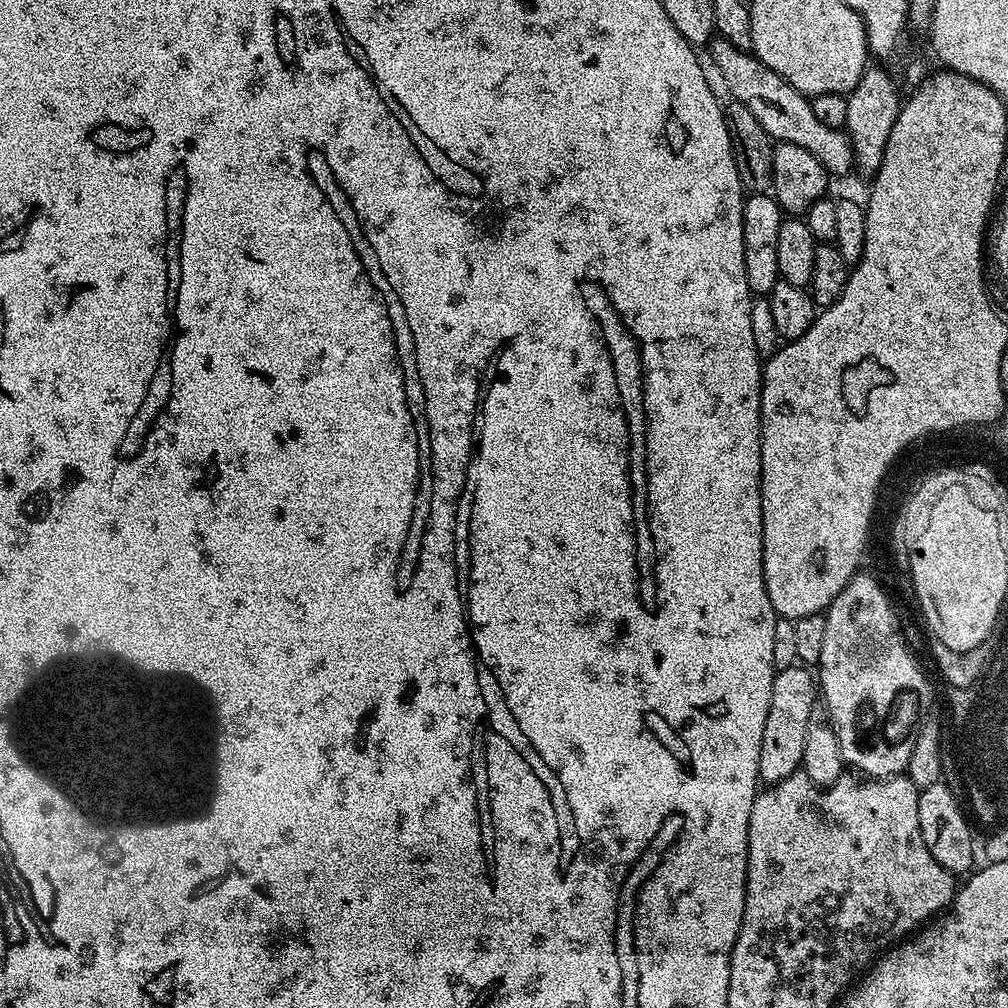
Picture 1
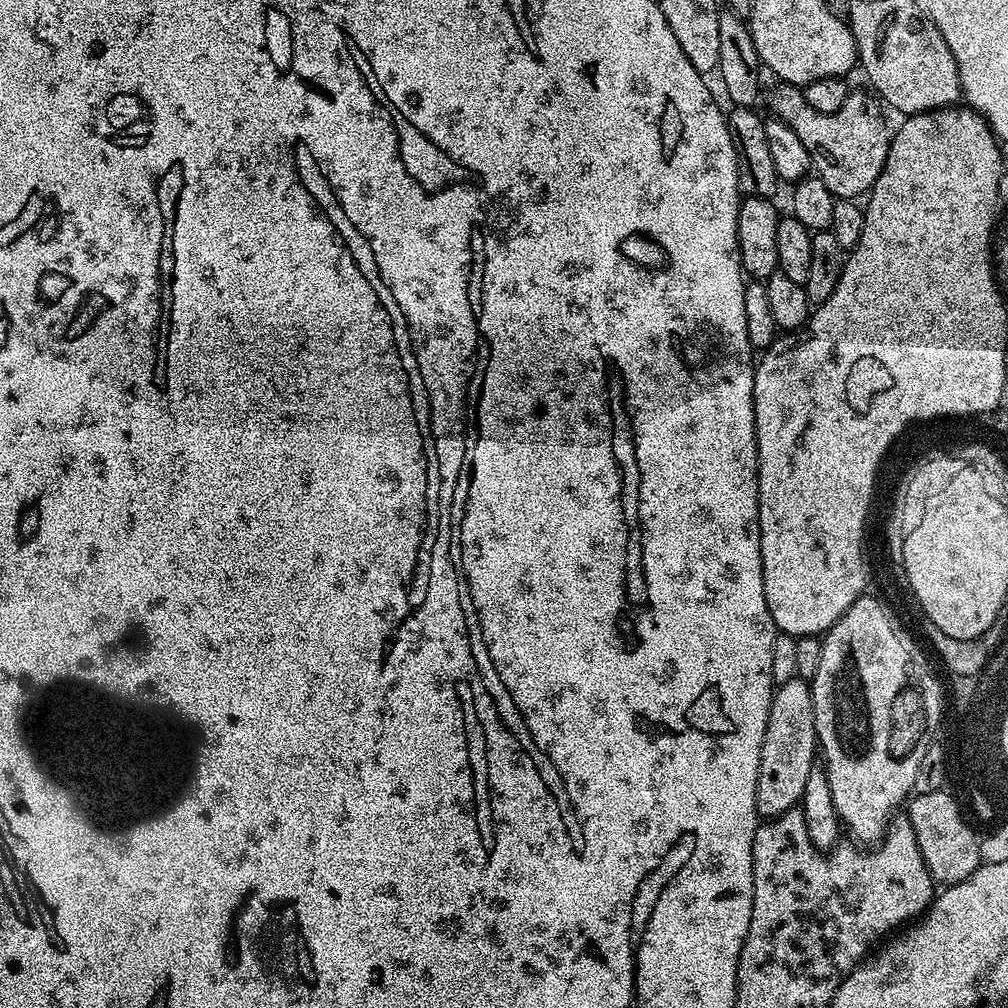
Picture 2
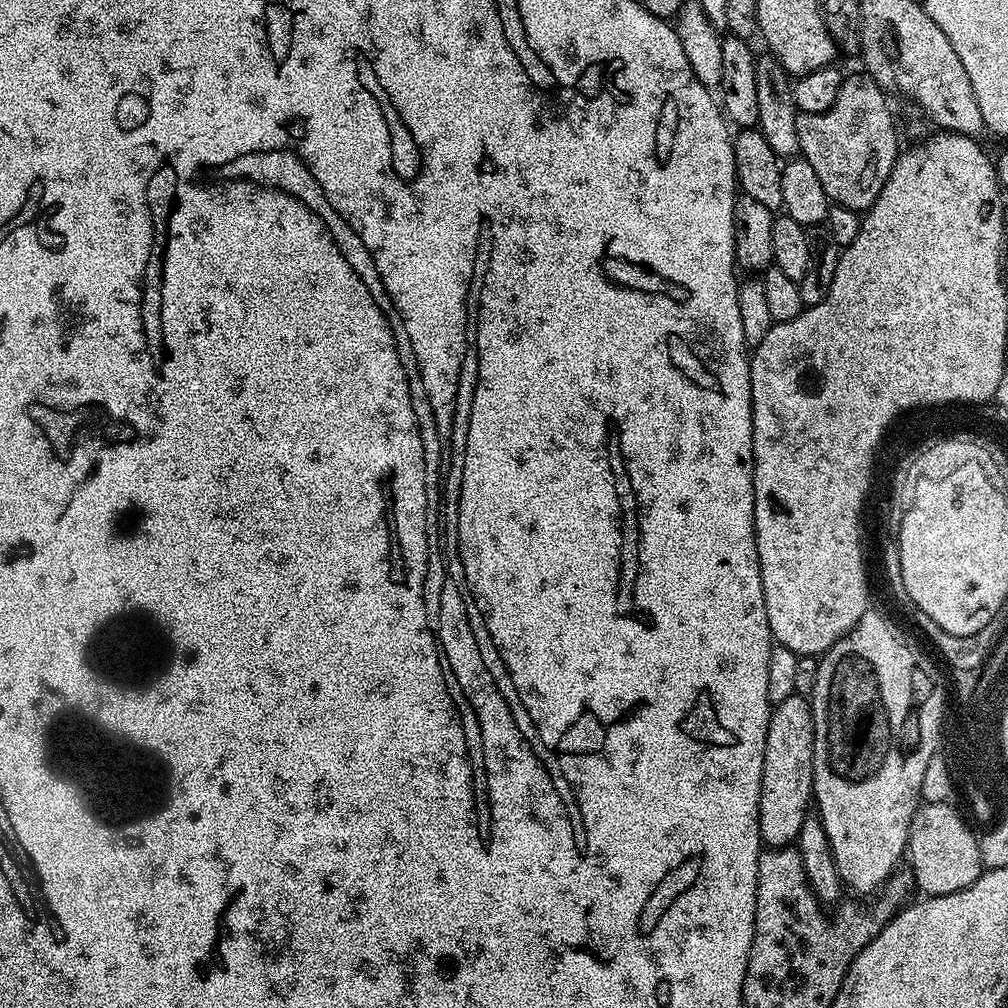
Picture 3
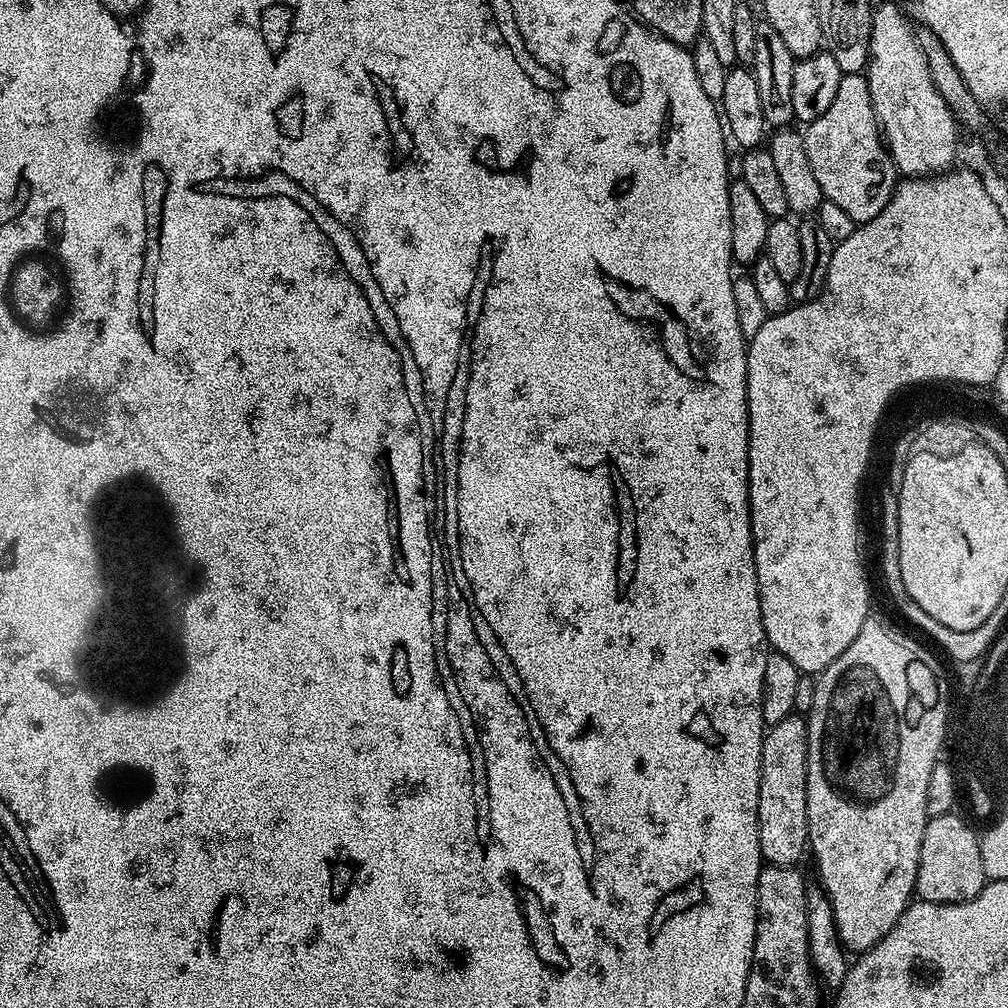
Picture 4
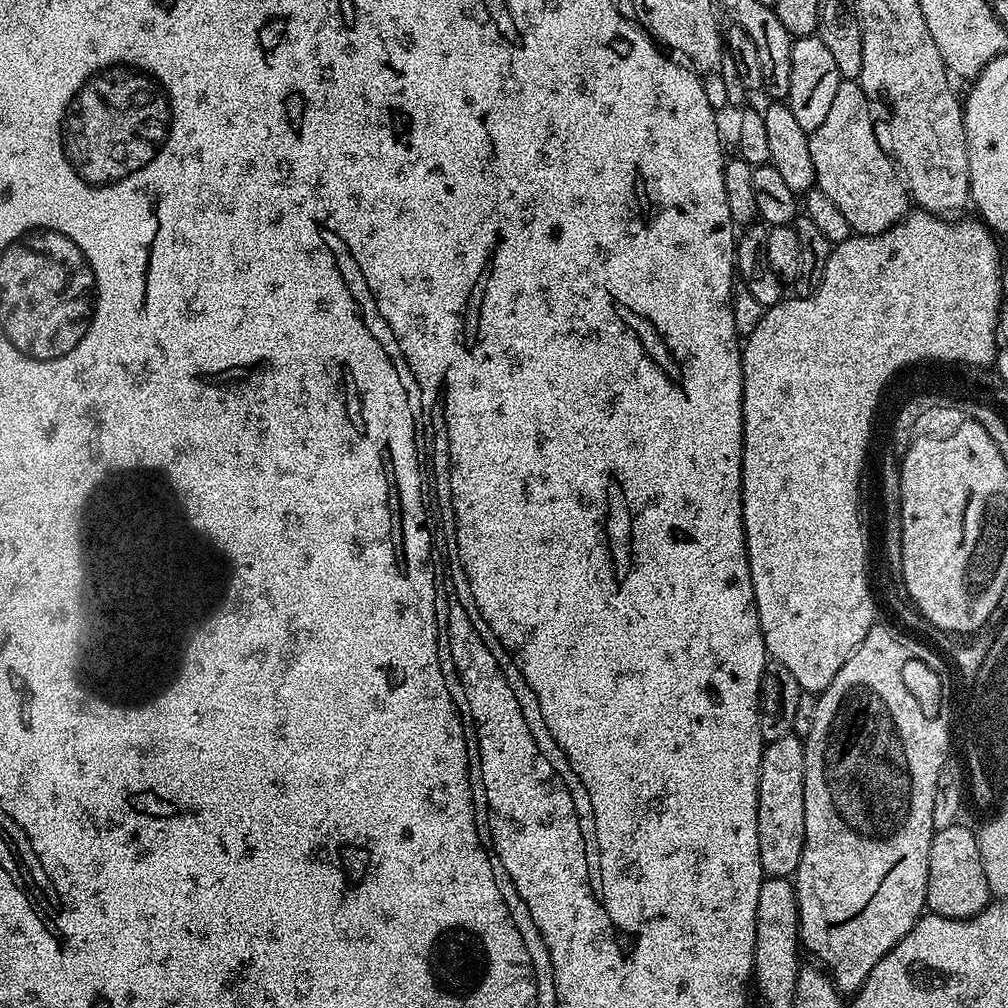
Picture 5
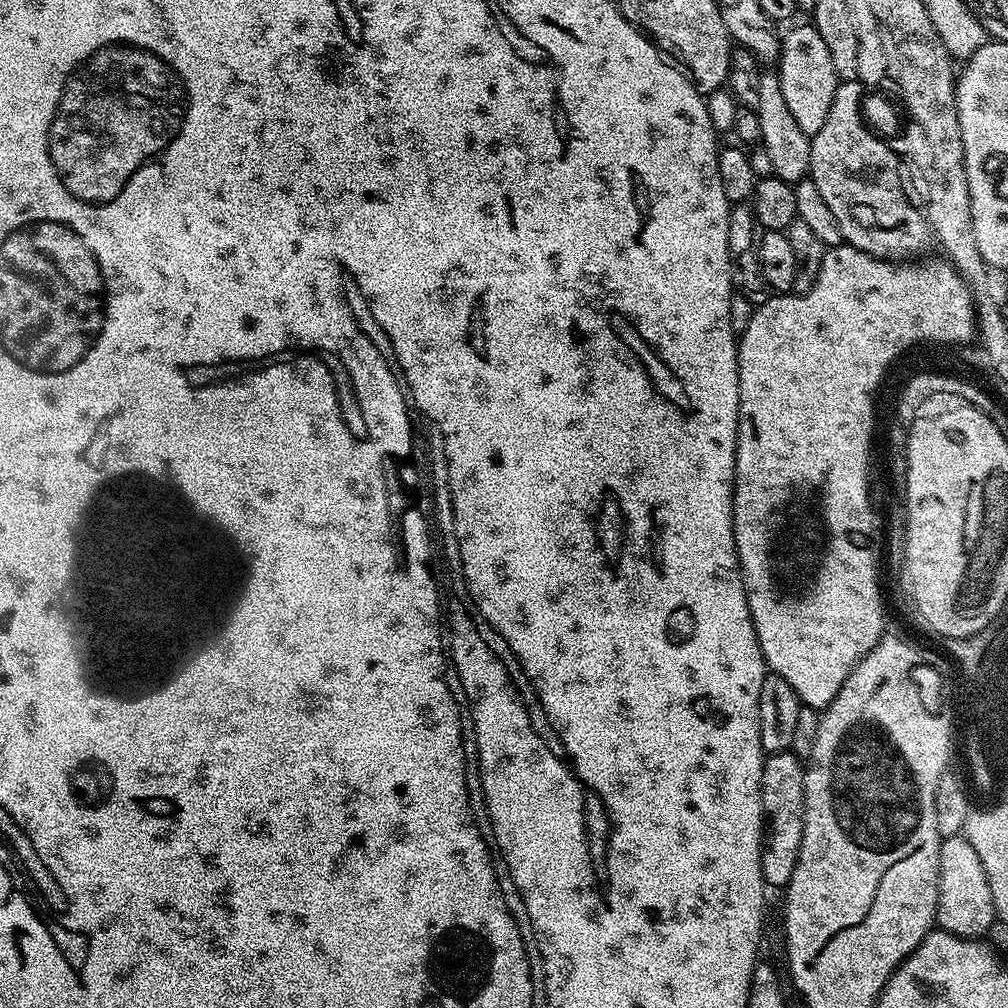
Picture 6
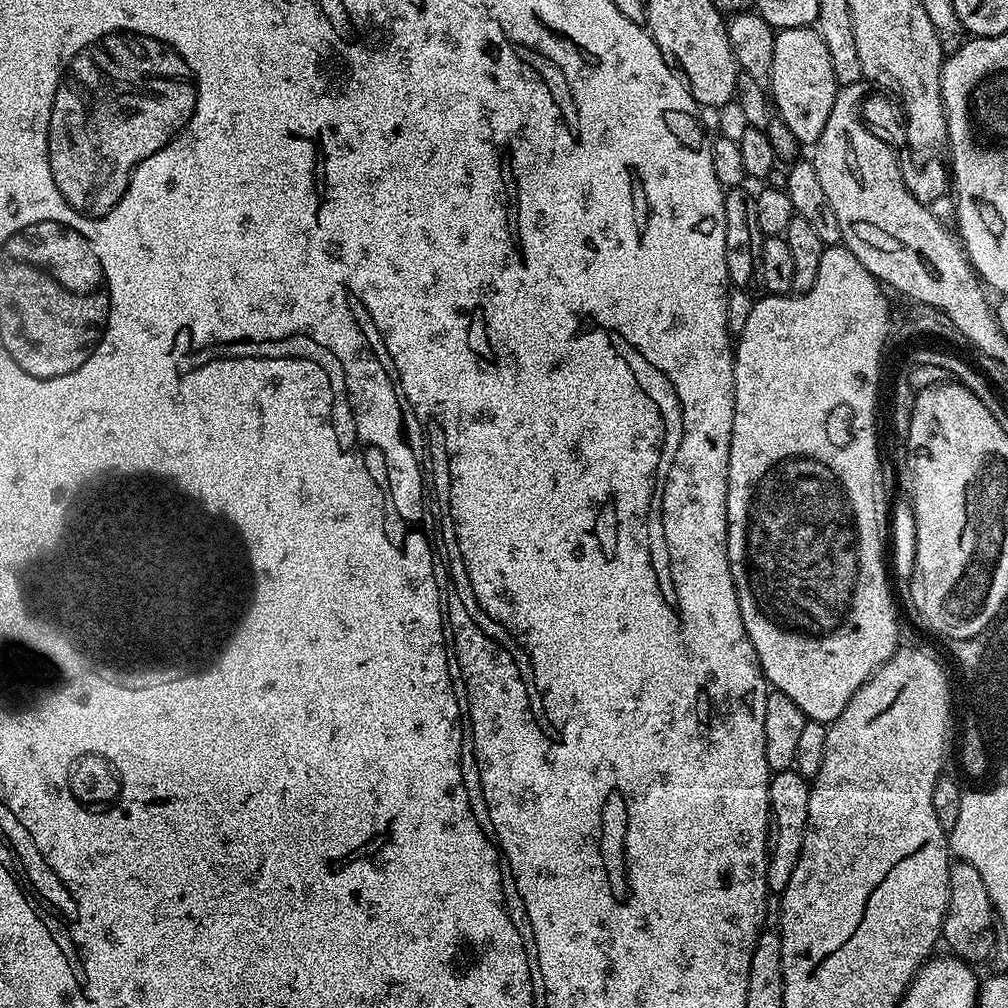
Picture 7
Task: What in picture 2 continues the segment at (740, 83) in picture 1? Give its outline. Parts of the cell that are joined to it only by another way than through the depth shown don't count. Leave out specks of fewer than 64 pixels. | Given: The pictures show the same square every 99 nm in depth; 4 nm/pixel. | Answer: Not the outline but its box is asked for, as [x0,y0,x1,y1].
[768,82,890,198]

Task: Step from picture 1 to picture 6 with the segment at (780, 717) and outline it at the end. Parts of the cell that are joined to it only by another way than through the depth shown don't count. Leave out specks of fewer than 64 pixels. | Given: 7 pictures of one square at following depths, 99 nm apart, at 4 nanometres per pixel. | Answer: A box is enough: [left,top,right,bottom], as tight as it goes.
[760,752,805,889]

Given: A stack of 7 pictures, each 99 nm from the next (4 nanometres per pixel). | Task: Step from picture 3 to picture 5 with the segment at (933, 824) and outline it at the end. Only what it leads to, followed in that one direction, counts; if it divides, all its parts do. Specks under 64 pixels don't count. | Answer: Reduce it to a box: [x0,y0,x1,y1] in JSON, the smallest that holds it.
[926,822,989,920]

